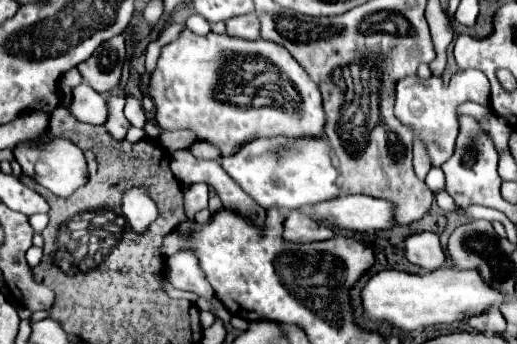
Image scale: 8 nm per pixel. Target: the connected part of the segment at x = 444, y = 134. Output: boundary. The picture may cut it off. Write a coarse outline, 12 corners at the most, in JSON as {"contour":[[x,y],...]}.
{"contour":[[459,71],[397,82],[395,116],[443,166],[459,132],[457,104],[489,104],[489,80]]}

